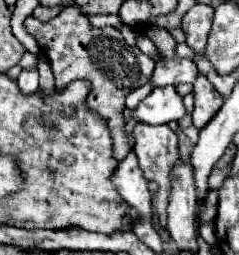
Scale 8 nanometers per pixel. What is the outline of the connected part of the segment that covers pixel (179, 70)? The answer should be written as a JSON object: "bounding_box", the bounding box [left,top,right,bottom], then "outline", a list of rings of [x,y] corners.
{"bounding_box":[150,59,196,87],"outline":[[[160,59],[154,67],[154,73],[150,77],[150,83],[154,87],[166,87],[166,85],[180,85],[180,83],[192,83],[196,77],[196,65],[190,59]]]}

